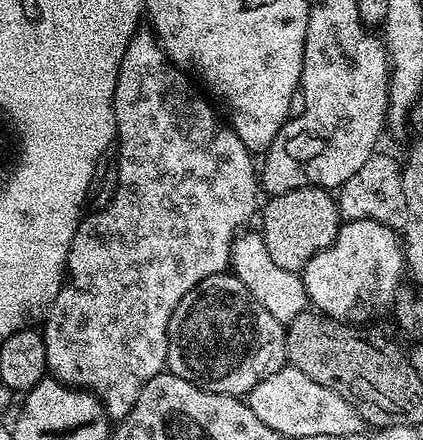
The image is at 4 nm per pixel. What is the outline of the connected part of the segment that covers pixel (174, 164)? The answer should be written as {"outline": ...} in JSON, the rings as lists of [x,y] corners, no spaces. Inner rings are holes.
{"outline":[[[138,31],[138,32],[137,32],[137,34],[135,34],[135,36],[133,36],[133,38],[132,38],[132,39],[131,39],[131,43],[130,43],[130,44],[129,44],[129,46],[128,46],[128,47],[127,47],[127,51],[126,51],[126,52],[125,52],[125,54],[124,54],[124,55],[123,55],[123,63],[122,63],[122,64],[121,64],[121,66],[120,66],[120,67],[119,67],[119,71],[118,71],[118,72],[117,72],[117,82],[116,82],[116,83],[115,83],[115,91],[114,91],[114,92],[113,92],[113,114],[114,114],[114,115],[115,115],[115,123],[116,123],[116,124],[117,124],[117,135],[116,135],[116,138],[115,138],[115,156],[116,156],[116,159],[117,159],[117,171],[118,171],[118,181],[117,181],[117,185],[116,185],[116,187],[115,187],[115,188],[114,188],[114,191],[113,191],[113,197],[112,197],[112,198],[110,198],[110,200],[109,200],[109,201],[108,201],[108,202],[107,202],[107,204],[106,204],[106,205],[105,205],[105,206],[104,206],[104,207],[101,207],[101,208],[99,208],[99,209],[101,209],[101,210],[99,210],[99,211],[98,211],[98,213],[93,213],[93,214],[91,214],[91,215],[90,215],[90,217],[88,217],[88,215],[85,215],[85,216],[82,216],[82,219],[81,219],[81,222],[80,222],[80,223],[79,223],[79,224],[78,224],[78,225],[77,225],[77,230],[76,230],[76,231],[75,231],[75,235],[74,235],[74,236],[73,236],[73,242],[72,242],[72,243],[71,243],[71,247],[70,247],[70,248],[69,248],[69,264],[68,264],[68,266],[67,266],[67,280],[66,280],[66,281],[65,281],[65,282],[64,282],[64,284],[62,284],[62,287],[61,287],[61,290],[59,290],[59,291],[58,291],[58,293],[57,293],[57,298],[56,298],[56,299],[55,299],[55,300],[54,300],[54,301],[53,301],[53,302],[51,302],[51,304],[50,304],[50,305],[49,305],[49,306],[48,306],[48,309],[47,309],[47,312],[49,312],[49,318],[47,318],[47,319],[46,319],[46,321],[45,321],[45,329],[44,329],[44,328],[43,328],[43,336],[44,336],[44,339],[45,339],[45,346],[46,346],[46,347],[47,347],[47,370],[48,370],[48,372],[49,372],[49,373],[50,373],[50,374],[51,374],[51,377],[52,377],[52,380],[54,380],[54,381],[62,381],[62,383],[63,383],[63,384],[64,384],[64,385],[72,385],[72,386],[73,386],[73,388],[74,388],[74,389],[84,389],[84,390],[86,390],[86,391],[92,391],[92,392],[94,392],[94,393],[96,393],[96,395],[97,395],[97,398],[98,398],[98,399],[99,399],[99,400],[101,400],[101,403],[102,403],[102,405],[104,405],[104,406],[105,406],[105,412],[106,412],[106,413],[108,413],[108,414],[109,414],[109,416],[110,416],[110,418],[112,418],[112,420],[113,420],[113,421],[114,421],[114,422],[118,422],[118,421],[121,421],[121,420],[122,420],[122,419],[124,419],[124,418],[125,418],[125,417],[126,417],[126,416],[127,416],[127,414],[129,414],[129,412],[130,412],[130,411],[131,411],[131,407],[135,407],[135,399],[139,399],[139,391],[143,391],[143,387],[144,387],[144,386],[145,386],[145,385],[146,385],[146,384],[147,384],[147,383],[148,383],[148,382],[149,382],[149,381],[150,381],[150,380],[151,380],[151,379],[155,379],[155,375],[159,375],[159,374],[160,374],[160,373],[162,373],[162,371],[163,371],[163,370],[164,370],[164,369],[165,369],[165,368],[166,368],[166,363],[165,363],[165,360],[166,360],[166,359],[167,359],[167,343],[168,343],[168,342],[169,342],[169,324],[170,324],[170,323],[171,323],[171,315],[172,315],[172,314],[173,314],[173,312],[174,312],[174,311],[175,311],[175,307],[179,307],[179,299],[183,299],[183,295],[187,295],[187,291],[191,291],[191,287],[195,287],[195,286],[196,286],[196,285],[198,285],[198,284],[199,284],[199,283],[203,283],[203,279],[207,279],[207,278],[208,278],[208,277],[210,277],[210,276],[211,276],[211,275],[215,275],[215,274],[216,274],[216,273],[224,273],[224,272],[226,272],[226,270],[228,270],[228,269],[229,269],[229,268],[230,268],[230,265],[231,265],[231,258],[232,258],[232,256],[233,256],[233,243],[234,243],[234,241],[236,241],[236,240],[237,240],[237,238],[238,238],[238,236],[239,236],[239,234],[240,234],[240,233],[241,233],[241,232],[242,232],[242,230],[244,230],[244,229],[245,229],[245,228],[246,228],[246,226],[248,226],[248,225],[245,225],[245,224],[247,224],[247,223],[248,223],[248,221],[249,221],[249,220],[251,220],[251,219],[252,219],[252,217],[253,217],[253,220],[254,220],[254,217],[255,217],[255,214],[256,214],[256,213],[257,213],[257,212],[258,212],[258,209],[259,209],[259,201],[258,201],[258,205],[257,205],[257,193],[258,193],[258,194],[259,194],[259,173],[258,173],[258,170],[257,170],[257,169],[256,169],[256,168],[255,168],[255,161],[254,161],[254,165],[253,165],[253,157],[254,157],[254,154],[253,154],[253,153],[252,153],[252,152],[251,152],[251,150],[250,150],[250,149],[248,149],[248,148],[247,148],[247,147],[246,147],[246,146],[245,146],[245,144],[244,144],[244,143],[243,143],[243,139],[239,139],[239,135],[238,135],[238,134],[237,134],[237,133],[236,133],[236,132],[235,132],[235,131],[234,131],[234,129],[233,129],[233,126],[232,126],[232,125],[230,125],[230,124],[228,124],[228,123],[226,123],[226,122],[225,122],[225,121],[224,121],[224,120],[222,120],[222,118],[221,118],[221,121],[222,121],[222,122],[221,122],[221,121],[220,121],[220,119],[219,119],[219,118],[217,118],[217,113],[216,113],[216,111],[215,111],[215,110],[213,110],[213,109],[212,109],[212,107],[211,107],[211,106],[209,106],[209,105],[208,105],[208,103],[207,103],[207,102],[205,102],[205,101],[204,101],[204,99],[203,99],[203,98],[201,98],[201,97],[200,97],[200,95],[199,95],[199,94],[197,94],[197,89],[196,89],[196,87],[195,87],[195,86],[193,86],[193,85],[192,85],[192,83],[191,83],[191,82],[189,82],[189,81],[188,81],[188,79],[187,79],[187,78],[185,78],[185,77],[184,77],[184,75],[183,75],[183,74],[181,74],[181,73],[184,73],[184,72],[182,72],[182,70],[181,70],[181,69],[180,69],[180,68],[178,68],[178,66],[176,66],[176,65],[174,65],[174,64],[173,64],[173,62],[172,62],[172,61],[170,61],[170,59],[169,59],[169,56],[168,56],[168,55],[167,55],[167,54],[166,54],[166,53],[165,53],[165,48],[163,48],[163,46],[162,46],[162,45],[161,45],[161,43],[160,43],[160,41],[158,41],[158,40],[157,40],[157,38],[156,38],[156,36],[154,36],[154,34],[153,34],[153,33],[152,33],[152,32],[149,32],[149,31],[146,31],[146,33],[145,33],[145,31]]]}

